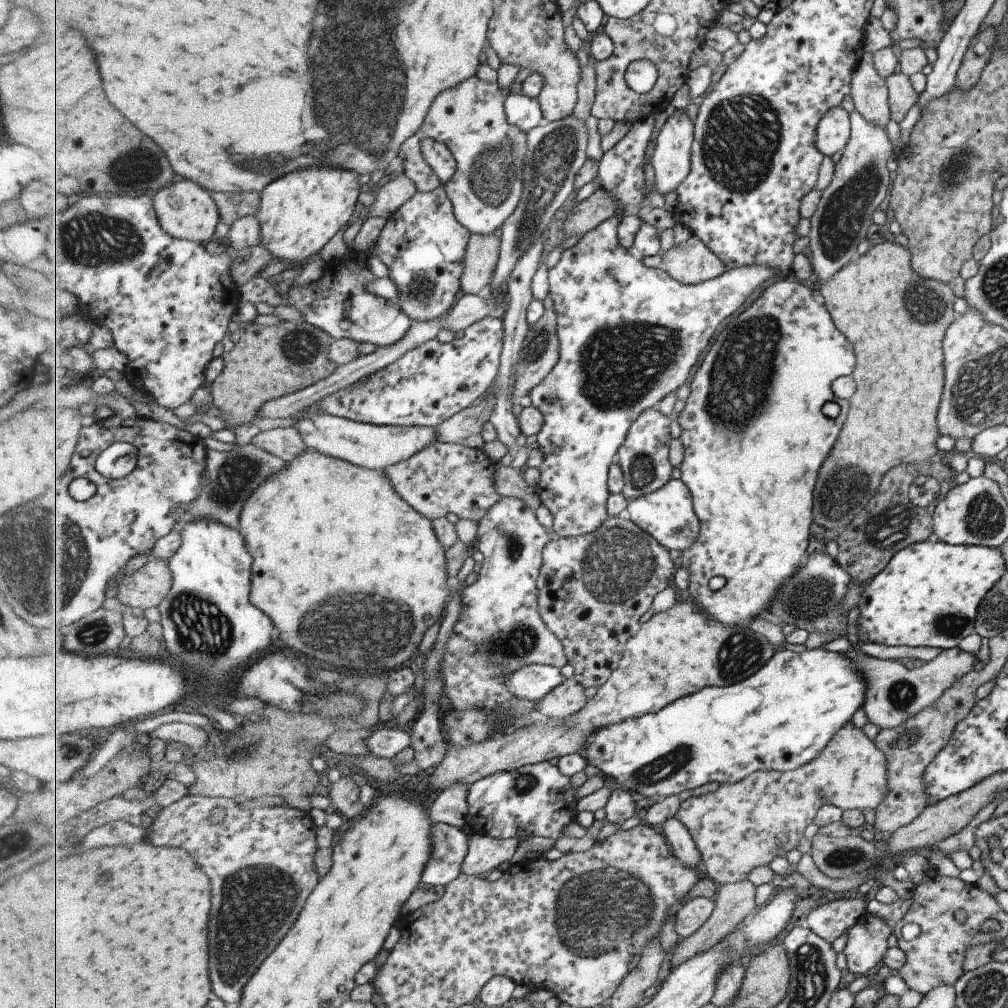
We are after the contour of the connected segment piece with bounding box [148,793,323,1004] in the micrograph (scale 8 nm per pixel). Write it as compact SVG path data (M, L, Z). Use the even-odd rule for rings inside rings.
M194 793L165 808L155 820L148 839L152 846L184 848L198 860L202 870L210 874L214 898L210 924L210 966L214 991L224 1002L241 1004L249 982L298 924L310 895L322 882L323 877L316 868L320 829L310 812L305 810L284 805L244 810L236 799ZM216 810L225 814L220 822L214 822Z

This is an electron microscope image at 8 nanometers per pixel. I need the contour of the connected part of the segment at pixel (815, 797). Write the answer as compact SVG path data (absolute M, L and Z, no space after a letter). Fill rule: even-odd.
M846 722L844 726L842 726L841 730L838 730L838 733L828 742L828 745L818 758L814 758L814 762L810 762L810 764L804 764L802 768L798 768L798 770L790 770L788 772L782 772L780 770L762 770L757 773L752 774L752 776L748 776L746 780L742 780L742 782L736 782L736 784L724 784L721 785L718 790L715 792L710 792L704 794L702 796L690 797L686 799L683 804L680 812L678 813L678 818L688 826L690 832L692 832L694 838L696 838L696 842L702 851L702 856L704 856L704 864L707 870L707 876L716 882L720 882L720 884L725 885L728 883L739 883L748 880L748 876L750 876L750 872L754 870L758 866L769 866L770 862L774 862L776 858L780 858L780 856L787 856L787 854L791 850L796 850L798 848L798 844L800 840L806 839L804 832L808 830L808 826L814 824L814 817L816 816L818 810L822 808L822 806L826 806L826 804L830 804L830 806L835 806L836 808L840 808L840 810L852 810L852 808L856 808L859 810L868 810L868 808L872 808L872 810L876 810L882 802L888 796L888 780L886 780L886 772L887 772L887 759L886 755L882 754L876 746L874 746L874 742L871 741L868 735L865 734L865 731L862 728L857 728L852 723Z

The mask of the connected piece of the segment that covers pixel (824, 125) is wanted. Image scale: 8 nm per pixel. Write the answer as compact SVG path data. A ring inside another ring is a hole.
M834 106L817 126L816 144L826 156L842 152L850 140L851 116L842 106Z

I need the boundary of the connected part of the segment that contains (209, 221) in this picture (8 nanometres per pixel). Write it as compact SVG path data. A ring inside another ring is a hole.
M181 178L154 197L158 218L162 226L165 226L166 232L170 232L176 238L188 239L202 245L215 239L220 224L220 206L215 194L200 186L199 182Z

